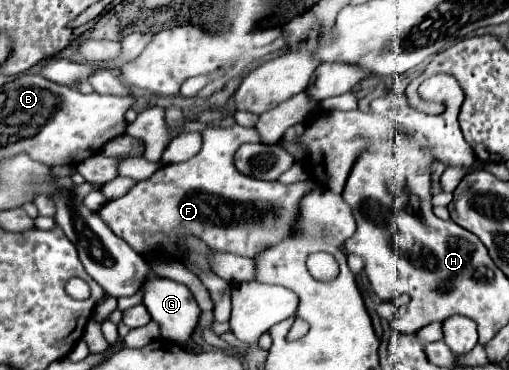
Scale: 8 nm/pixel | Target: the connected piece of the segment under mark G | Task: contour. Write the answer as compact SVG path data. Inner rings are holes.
M150 274L146 278L142 292L144 292L142 302L148 308L152 320L160 324L162 338L172 340L176 344L186 344L192 338L192 332L194 332L194 328L198 324L198 316L200 316L200 308L194 300L192 292L180 282L174 282L174 280L168 280L168 278L158 278L154 274Z

